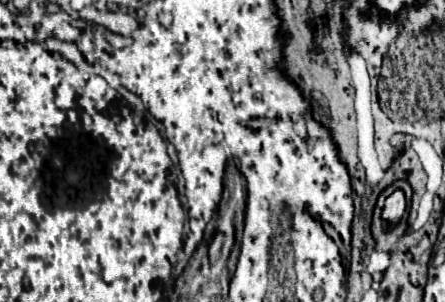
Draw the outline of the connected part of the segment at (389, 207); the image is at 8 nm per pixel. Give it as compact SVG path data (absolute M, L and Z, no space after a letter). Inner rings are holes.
M395 191L391 197L387 197L385 201L385 209L383 209L383 217L389 223L397 223L401 219L405 211L405 195L401 191Z

